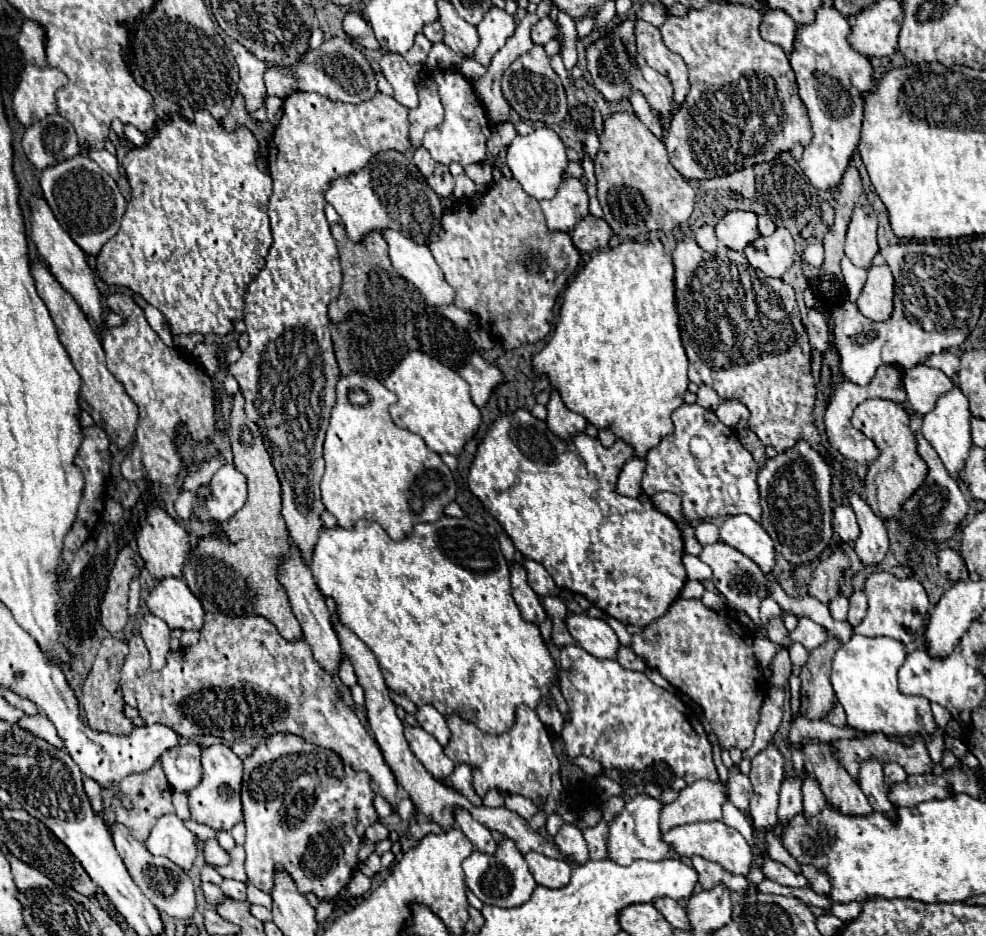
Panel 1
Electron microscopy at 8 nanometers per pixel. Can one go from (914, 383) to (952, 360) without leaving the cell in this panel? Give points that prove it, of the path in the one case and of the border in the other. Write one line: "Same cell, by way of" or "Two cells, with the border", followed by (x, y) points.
Two cells, with the border (923, 363), (931, 366), (931, 368), (942, 370), (955, 382)

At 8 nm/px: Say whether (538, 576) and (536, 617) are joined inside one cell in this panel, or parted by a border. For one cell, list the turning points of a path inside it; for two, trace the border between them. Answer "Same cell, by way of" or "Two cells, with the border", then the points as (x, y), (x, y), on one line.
Two cells, with the border (521, 558), (521, 564), (523, 565), (523, 568), (525, 568), (525, 570), (527, 571), (529, 586), (531, 586), (531, 588), (540, 597)

